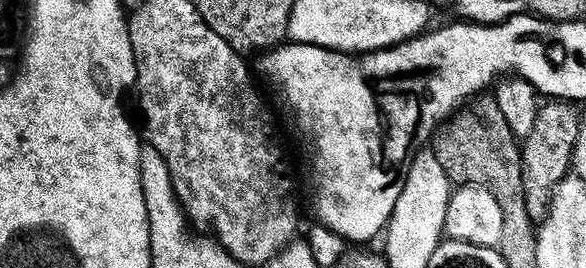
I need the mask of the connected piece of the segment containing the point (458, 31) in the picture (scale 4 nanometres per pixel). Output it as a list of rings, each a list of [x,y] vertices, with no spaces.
[[[459,22],[434,32],[429,31],[397,44],[399,50],[404,50],[404,60],[398,60],[398,85],[408,96],[409,113],[418,112],[418,130],[425,138],[425,145],[432,146],[434,138],[438,137],[438,128],[452,115],[448,110],[456,110],[464,101],[470,100],[490,89],[493,89],[502,77],[511,77],[508,69],[510,62],[510,24],[479,25],[469,22]]]

